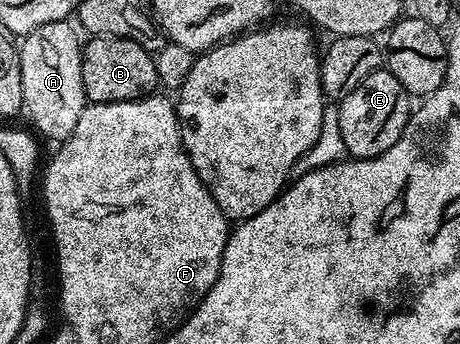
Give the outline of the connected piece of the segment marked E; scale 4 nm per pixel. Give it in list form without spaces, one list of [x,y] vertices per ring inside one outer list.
[[[382,67],[371,71],[371,75],[367,75],[367,79],[363,79],[363,83],[359,83],[359,87],[355,87],[355,91],[351,91],[345,97],[340,98],[336,109],[339,129],[342,132],[340,144],[344,145],[346,154],[353,159],[378,157],[383,155],[383,151],[387,151],[387,147],[395,144],[399,135],[403,135],[403,127],[409,122],[411,98],[409,92],[403,87],[403,83],[399,83],[399,79],[395,79],[395,75],[391,75],[389,68]]]

